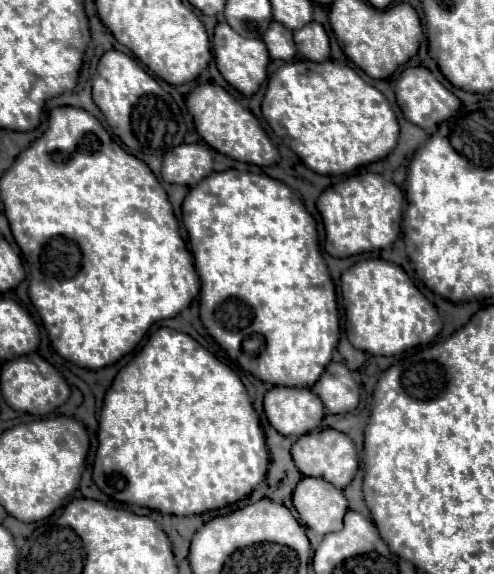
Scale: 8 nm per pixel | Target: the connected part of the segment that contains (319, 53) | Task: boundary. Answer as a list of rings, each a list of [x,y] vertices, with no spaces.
[[[309,22],[301,30],[295,30],[293,36],[295,36],[297,52],[301,58],[313,60],[313,62],[321,62],[329,58],[329,52],[331,52],[329,36],[319,22]]]

